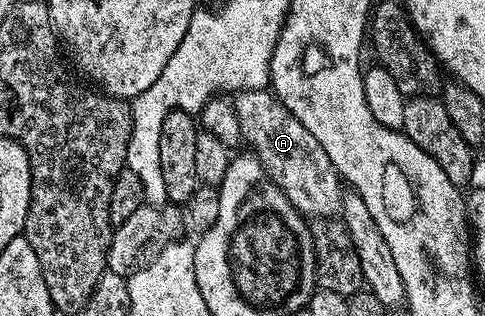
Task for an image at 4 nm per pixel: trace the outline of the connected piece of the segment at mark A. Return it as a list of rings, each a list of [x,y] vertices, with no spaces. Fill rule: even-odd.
[[[243,89],[232,97],[236,117],[239,119],[241,140],[248,146],[249,152],[262,164],[262,172],[274,182],[274,186],[284,195],[288,195],[288,203],[296,207],[296,211],[307,219],[334,219],[342,212],[343,184],[340,182],[339,170],[334,169],[332,159],[328,159],[326,149],[316,143],[316,135],[300,123],[277,101],[273,92],[266,89]]]

